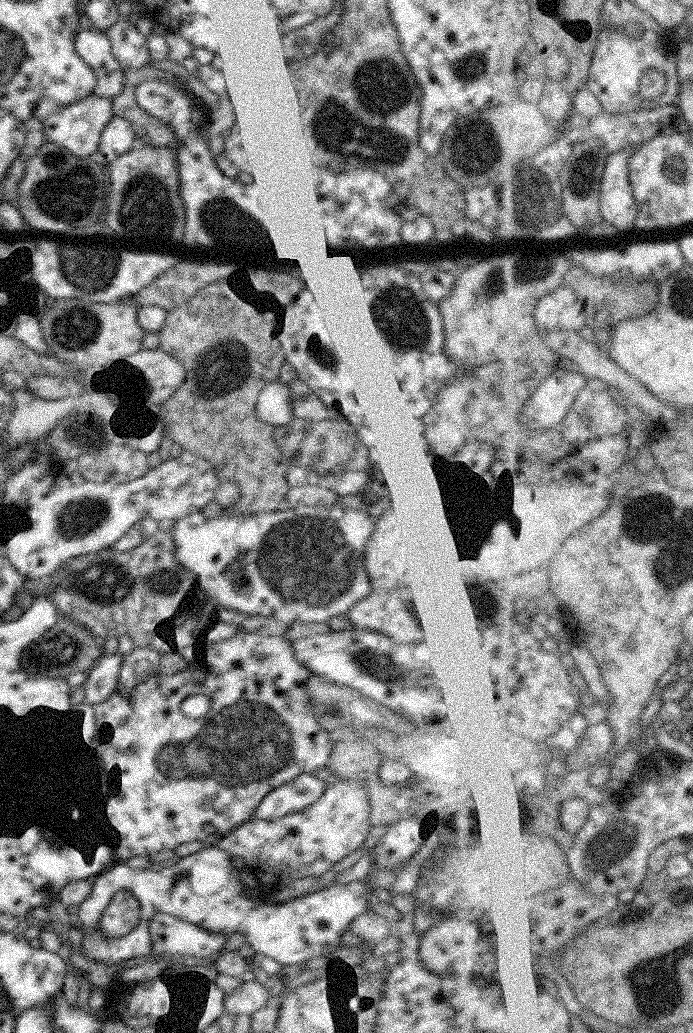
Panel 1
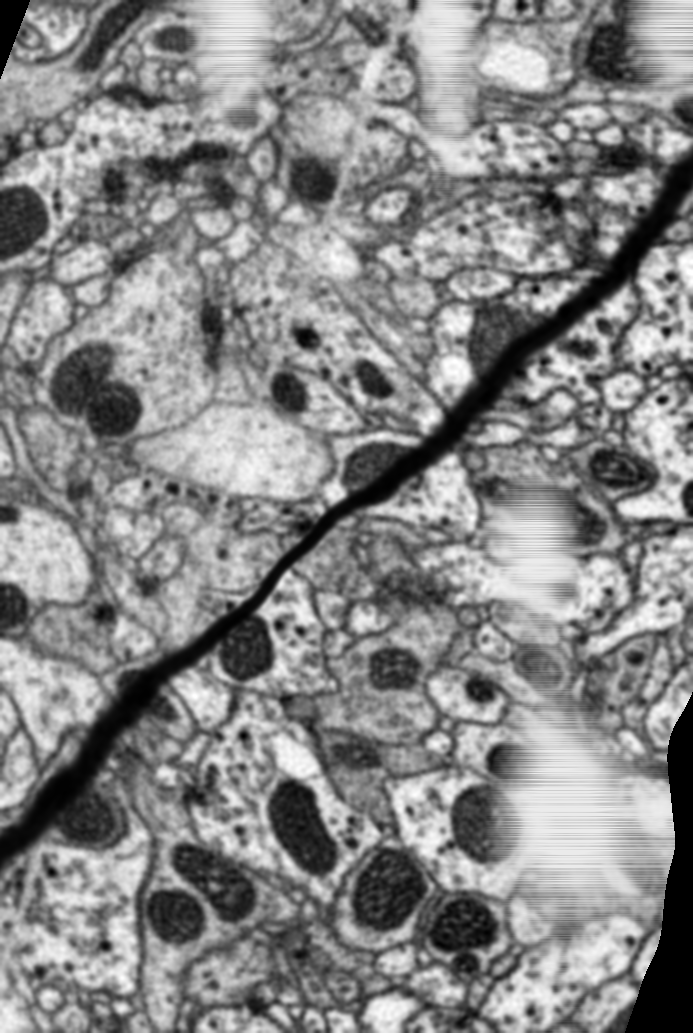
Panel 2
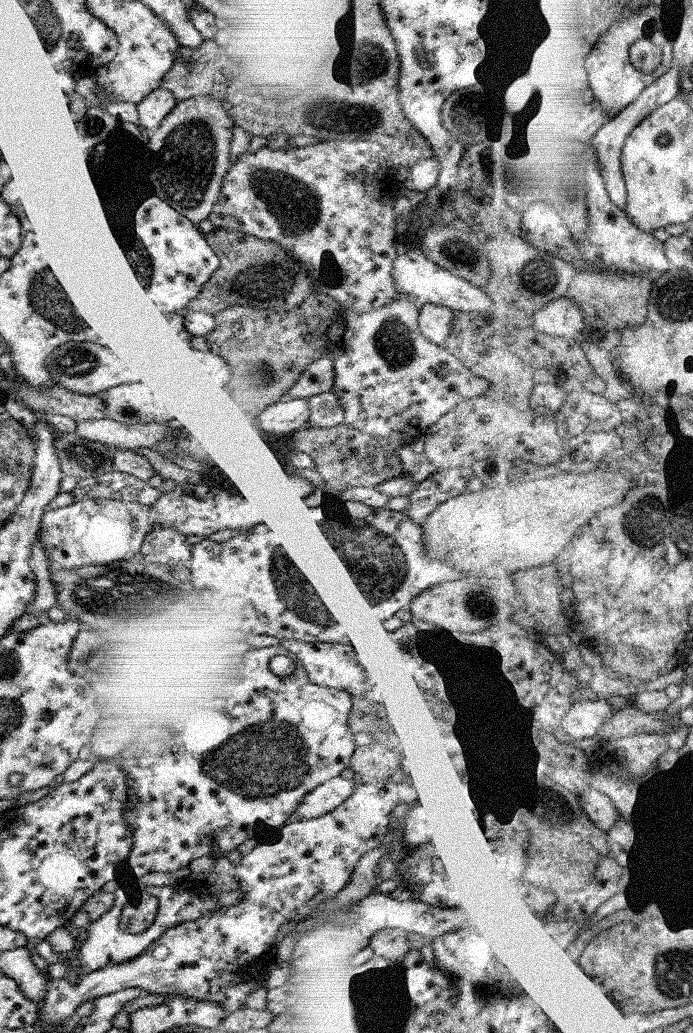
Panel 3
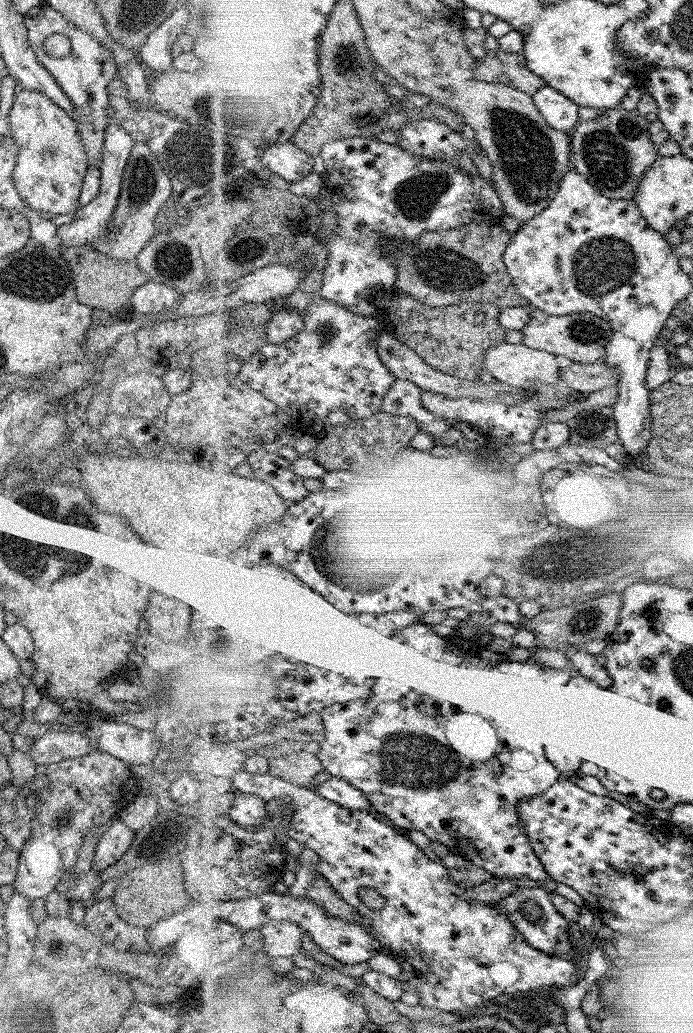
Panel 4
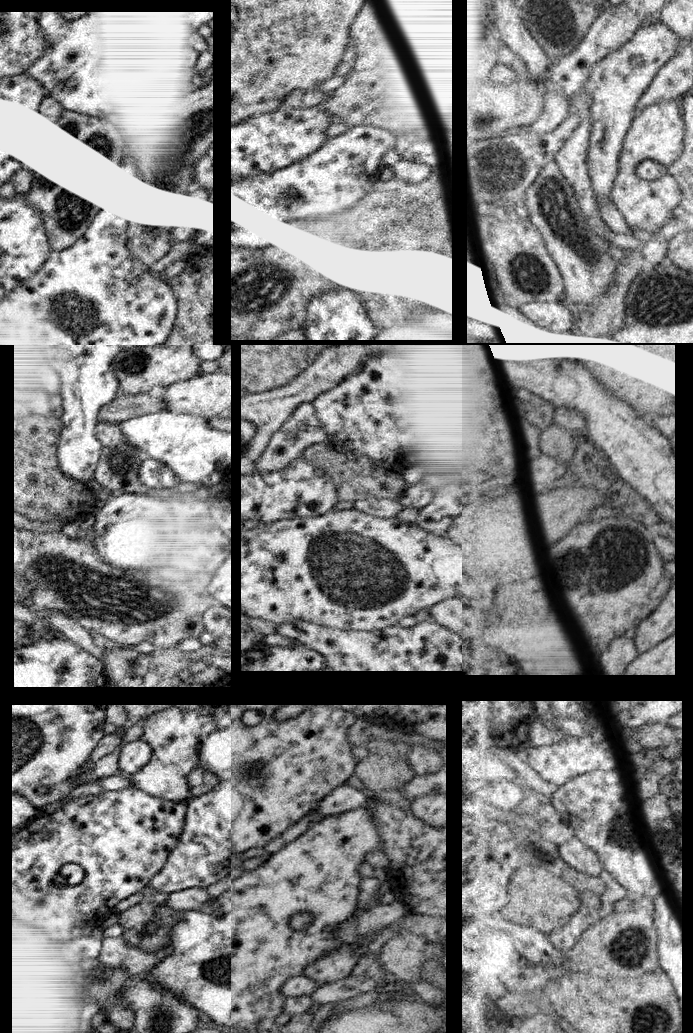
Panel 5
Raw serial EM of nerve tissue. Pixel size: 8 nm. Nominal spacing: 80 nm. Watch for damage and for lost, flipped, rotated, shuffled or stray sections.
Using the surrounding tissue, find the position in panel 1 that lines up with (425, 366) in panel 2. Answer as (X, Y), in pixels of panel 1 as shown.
(327, 697)

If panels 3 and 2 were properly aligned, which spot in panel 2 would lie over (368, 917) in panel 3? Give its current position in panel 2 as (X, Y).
(461, 149)

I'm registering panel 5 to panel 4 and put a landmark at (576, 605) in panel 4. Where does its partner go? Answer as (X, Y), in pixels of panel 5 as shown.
(137, 650)

